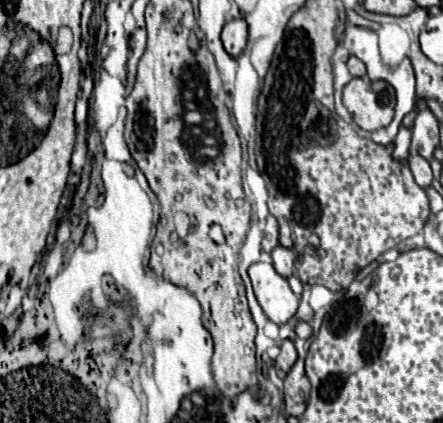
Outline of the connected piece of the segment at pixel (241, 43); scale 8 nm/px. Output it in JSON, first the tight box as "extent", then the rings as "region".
{"extent":[222,18,248,58],"region":[[[232,18],[232,20],[228,20],[224,30],[222,30],[222,42],[224,42],[226,52],[236,58],[236,54],[240,54],[240,50],[244,50],[246,44],[248,44],[246,20],[244,18]]]}

